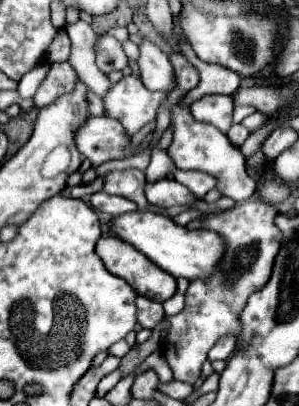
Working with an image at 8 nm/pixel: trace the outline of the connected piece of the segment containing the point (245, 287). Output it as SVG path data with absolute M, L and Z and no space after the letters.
M243 201L241 205L235 205L233 209L219 215L209 215L203 221L203 227L223 235L227 241L227 251L211 281L191 281L185 293L185 309L175 317L167 317L171 329L167 343L163 345L163 355L177 381L195 383L200 377L209 349L221 337L237 337L241 333L239 313L243 311L243 305L247 305L249 295L269 281L275 257L279 253L281 233L273 223L275 215L277 209L273 205L267 205L263 201Z

